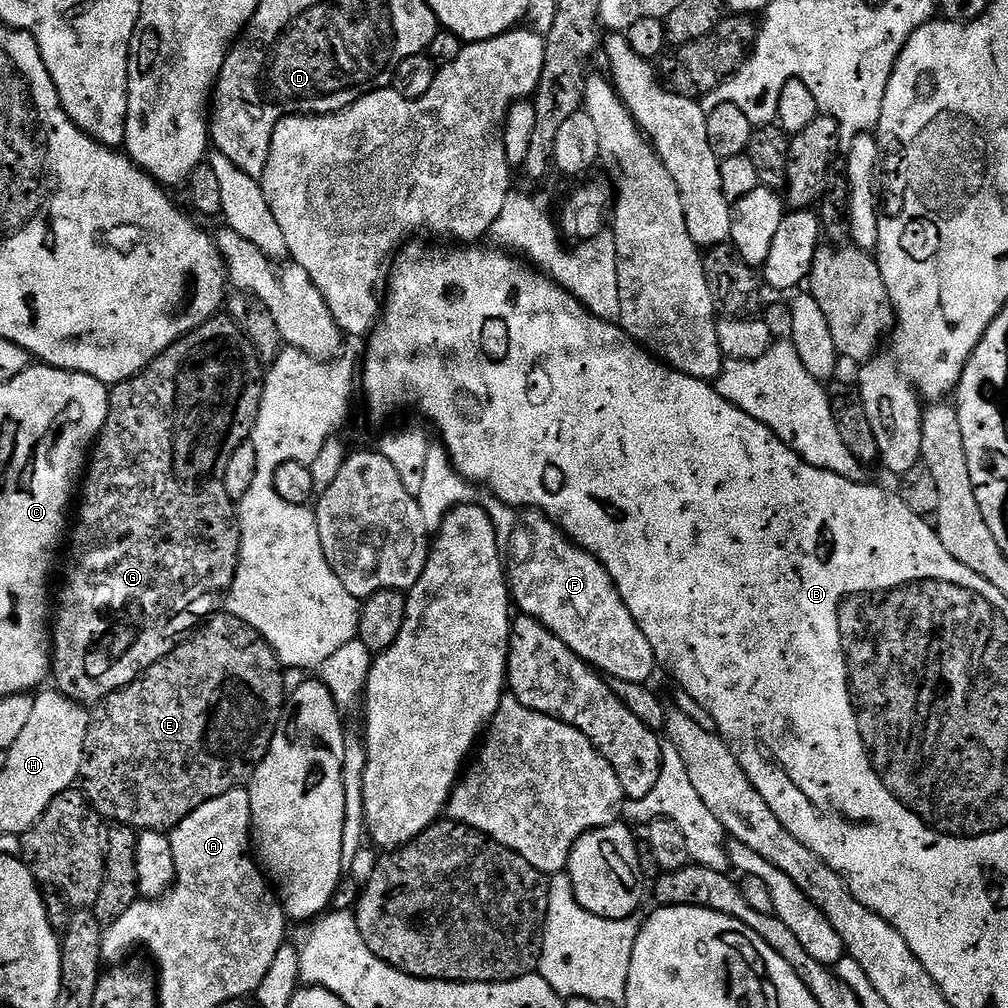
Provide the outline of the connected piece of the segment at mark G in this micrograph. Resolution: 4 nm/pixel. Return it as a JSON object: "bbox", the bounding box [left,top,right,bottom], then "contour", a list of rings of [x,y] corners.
{"bbox":[50,319,264,702],"contour":[[[220,319],[207,320],[201,328],[170,345],[139,376],[124,380],[109,391],[108,417],[91,453],[90,463],[82,480],[82,491],[78,496],[78,507],[74,512],[74,527],[70,532],[72,565],[68,568],[68,581],[60,592],[60,605],[57,608],[55,605],[54,608],[54,627],[50,632],[51,671],[54,673],[54,680],[56,676],[55,687],[74,701],[99,702],[105,696],[134,682],[150,666],[157,664],[164,656],[169,656],[174,647],[173,642],[187,637],[197,625],[207,621],[219,609],[216,607],[225,603],[232,590],[240,561],[240,522],[237,505],[226,494],[226,465],[238,446],[249,443],[264,397],[264,380],[256,347],[244,337],[235,319]]]}

